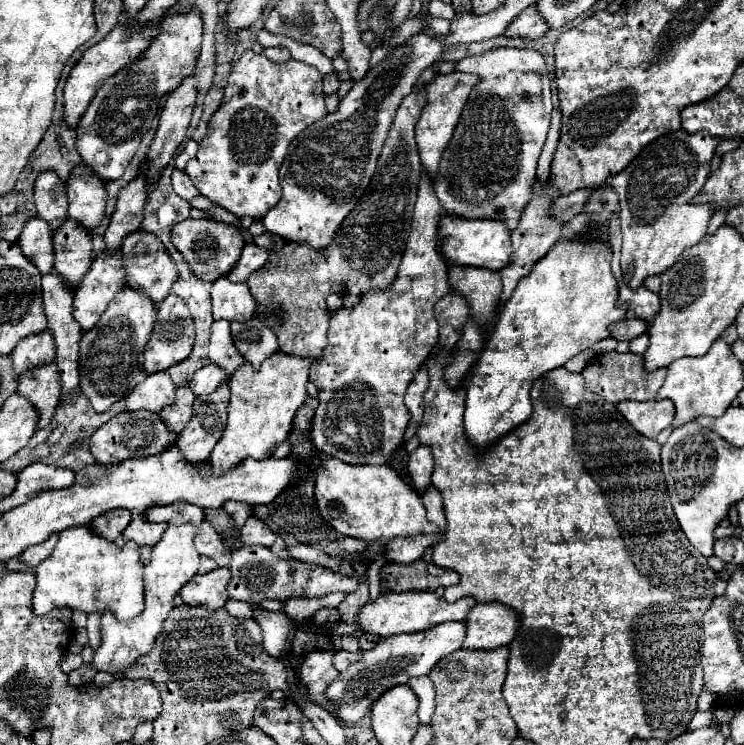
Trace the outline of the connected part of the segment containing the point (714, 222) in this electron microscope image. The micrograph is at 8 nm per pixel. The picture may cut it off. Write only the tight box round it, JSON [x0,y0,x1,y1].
[708,208,728,234]

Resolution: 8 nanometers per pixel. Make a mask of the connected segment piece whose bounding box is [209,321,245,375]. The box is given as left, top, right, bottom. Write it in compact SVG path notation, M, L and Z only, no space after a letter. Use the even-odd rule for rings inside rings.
M213 321L211 341L209 341L209 359L211 363L223 367L229 375L245 361L231 341L229 321Z

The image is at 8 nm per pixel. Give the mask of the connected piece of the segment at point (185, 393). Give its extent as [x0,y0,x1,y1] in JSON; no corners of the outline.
[159,381,195,435]

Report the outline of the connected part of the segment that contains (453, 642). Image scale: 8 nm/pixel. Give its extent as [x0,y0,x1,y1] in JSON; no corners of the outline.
[327,621,467,723]

